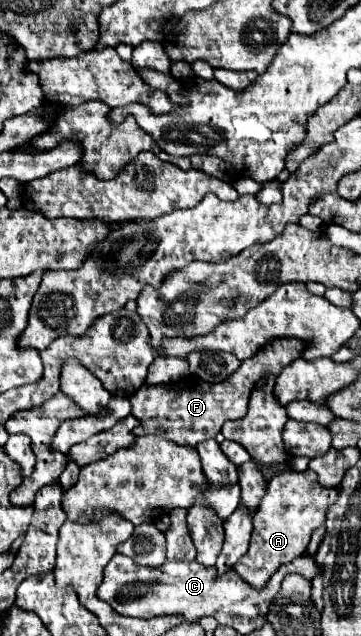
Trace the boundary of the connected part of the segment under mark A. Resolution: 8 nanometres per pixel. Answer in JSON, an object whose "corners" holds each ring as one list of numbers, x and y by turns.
{"corners":[[311,469,303,473,283,471,273,475,273,479,267,483,265,497,261,499,261,505,253,517,249,551,235,565,239,577,243,581,251,581,251,585,259,589,279,569,279,565,285,565,293,561,293,557,305,553,311,533,317,527,325,525,327,507,337,501,339,493,341,493,339,487,327,489,319,485,317,473,313,473]]}

